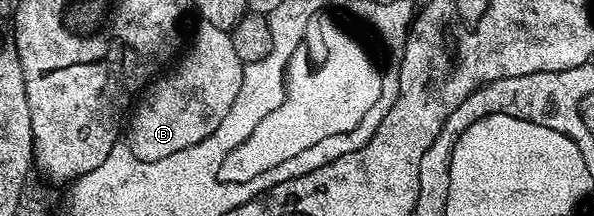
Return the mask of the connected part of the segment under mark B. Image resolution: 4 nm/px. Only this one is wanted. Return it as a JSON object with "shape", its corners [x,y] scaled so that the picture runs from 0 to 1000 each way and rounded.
{"shape":[[[340,102],[335,125],[327,157],[327,199],[322,204],[320,236],[313,255],[310,255],[311,245],[305,255],[306,292],[281,361],[268,356],[237,440],[236,468],[224,495],[222,542],[210,588],[209,634],[202,657],[202,671],[214,694],[215,722],[244,750],[283,741],[293,713],[303,713],[308,699],[327,690],[327,676],[342,671],[347,653],[354,653],[367,602],[372,602],[380,546],[386,542],[389,500],[397,486],[397,463],[404,444],[404,407],[411,407],[414,343],[411,338],[411,292],[394,236],[394,181],[382,144],[357,130],[357,111],[348,102]]]}

